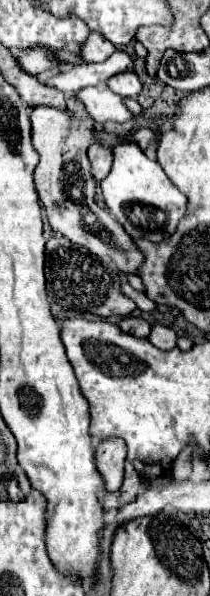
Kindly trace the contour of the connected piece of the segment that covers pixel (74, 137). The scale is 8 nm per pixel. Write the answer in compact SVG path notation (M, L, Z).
M67 95L65 111L49 109L45 105L31 111L33 147L41 155L35 169L35 187L53 231L59 231L63 237L87 247L99 257L109 257L125 275L137 275L145 257L137 251L135 241L125 233L125 229L95 203L97 181L93 181L87 157L87 149L93 143L93 123L91 115L87 115L85 107L81 107L73 95Z

